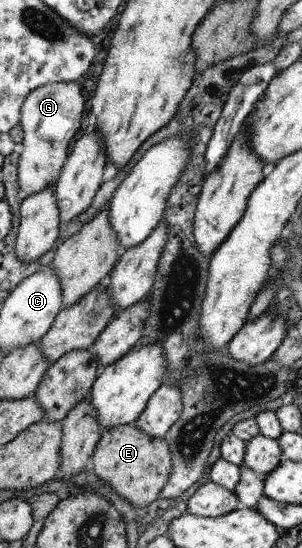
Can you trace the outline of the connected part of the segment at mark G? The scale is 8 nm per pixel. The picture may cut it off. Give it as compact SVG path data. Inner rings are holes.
M62 81L56 83L44 84L43 86L32 89L22 100L20 106L19 124L22 128L23 138L21 141L22 151L18 157L17 165L17 195L23 200L32 193L38 193L40 189L46 189L50 183L57 180L60 169L64 165L64 160L68 155L68 143L76 135L80 126L80 117L82 117L82 107L85 99L82 98L81 88L76 81Z

